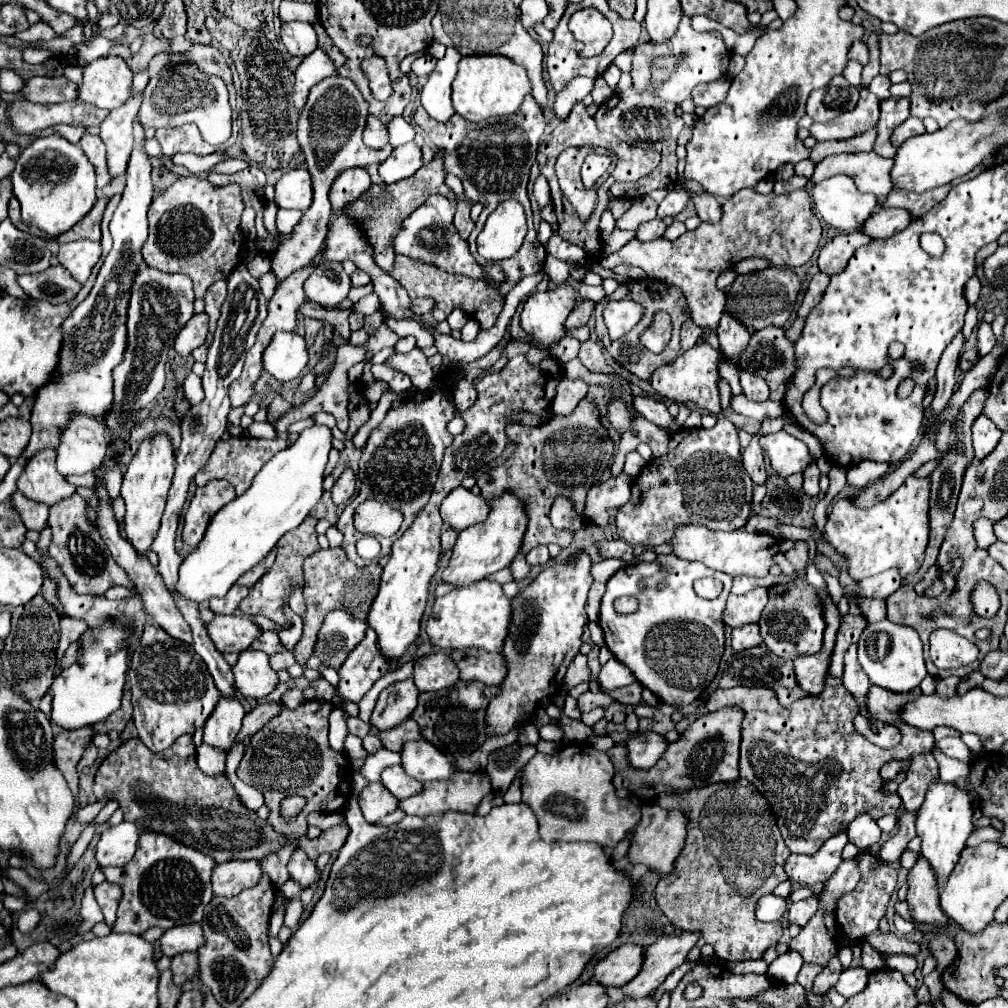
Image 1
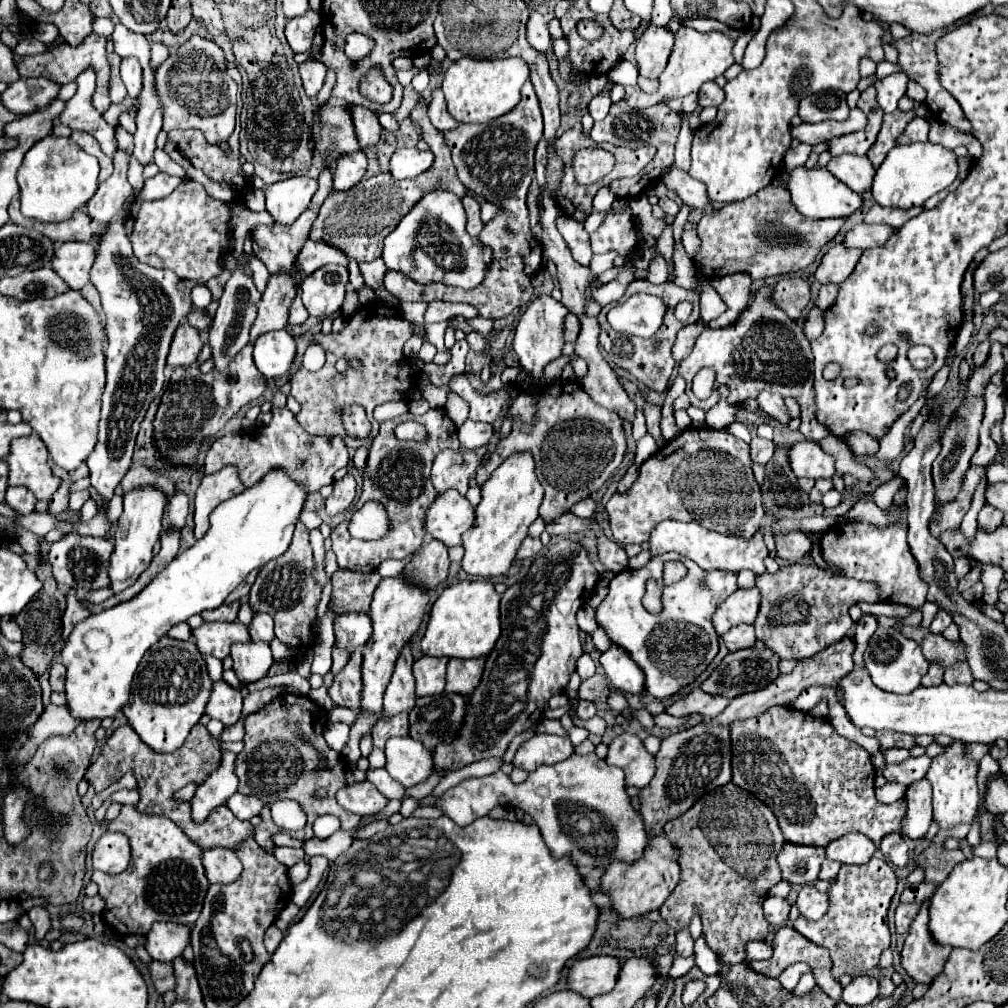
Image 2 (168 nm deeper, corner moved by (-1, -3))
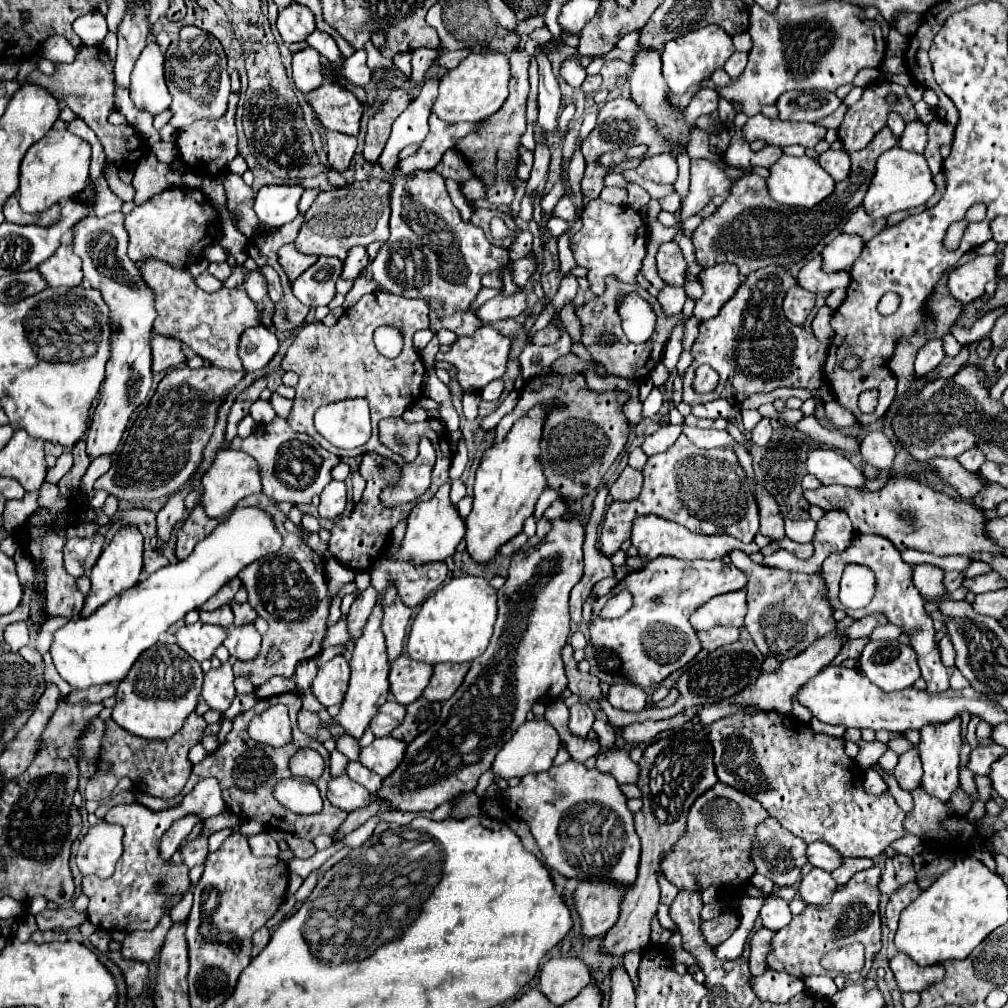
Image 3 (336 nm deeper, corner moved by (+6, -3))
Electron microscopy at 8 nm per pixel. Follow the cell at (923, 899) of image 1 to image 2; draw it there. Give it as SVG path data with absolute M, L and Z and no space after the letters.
M923 904L901 950L901 966L917 984L931 984L931 980L943 972L943 966L953 950L951 946L935 944L935 940L929 936L927 922L927 904Z

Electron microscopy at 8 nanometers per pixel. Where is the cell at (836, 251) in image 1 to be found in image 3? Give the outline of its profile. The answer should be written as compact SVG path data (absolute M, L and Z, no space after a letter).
M816 256L806 262L806 266L798 274L798 286L810 290L810 292L822 292L828 294L836 288L848 288L850 284L850 272L826 272L822 268L822 256Z

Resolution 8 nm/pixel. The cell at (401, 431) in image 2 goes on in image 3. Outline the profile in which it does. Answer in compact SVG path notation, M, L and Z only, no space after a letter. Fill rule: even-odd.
M372 292L362 296L352 308L348 308L340 320L334 326L324 326L320 320L314 320L306 324L304 328L298 330L294 336L294 342L290 344L286 358L282 360L282 370L284 372L296 372L300 382L296 386L296 398L290 416L286 418L288 426L296 432L304 432L312 436L322 448L328 452L338 455L340 458L356 457L358 454L364 454L368 450L374 450L378 454L392 459L394 462L402 465L402 486L400 488L386 488L382 492L382 502L386 506L402 504L402 502L412 502L424 490L430 486L430 470L434 466L434 446L430 440L424 436L420 442L418 456L412 462L402 461L399 454L387 449L378 436L378 422L386 416L402 416L402 412L410 406L416 404L420 398L420 388L422 388L422 376L424 376L424 364L420 360L420 354L412 348L412 334L420 328L428 328L428 304L424 300L408 300L402 296L394 294L384 294L384 292ZM378 326L394 326L402 332L404 336L404 348L402 354L394 360L384 358L378 354L372 334ZM344 398L364 398L370 404L370 416L372 416L372 435L368 442L360 448L345 450L336 448L324 440L312 422L314 412L330 402L338 402Z

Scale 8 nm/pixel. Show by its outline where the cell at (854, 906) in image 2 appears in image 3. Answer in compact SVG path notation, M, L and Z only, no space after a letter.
M872 866L868 870L858 872L850 878L848 884L838 886L830 904L826 908L804 908L798 916L792 916L792 922L778 930L772 940L772 952L770 952L770 968L772 970L786 970L798 978L806 978L810 974L828 974L834 976L834 972L828 972L820 966L820 958L824 952L832 948L842 948L852 942L864 942L866 946L866 966L860 972L860 980L864 980L872 966L872 956L880 952L880 914L878 914L878 882L880 882L882 870L878 866Z

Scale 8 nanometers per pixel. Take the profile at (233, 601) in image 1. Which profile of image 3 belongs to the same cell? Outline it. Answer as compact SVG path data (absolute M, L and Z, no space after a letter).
M222 606L218 610L212 610L212 612L206 612L206 610L200 610L200 620L206 622L206 624L216 624L216 626L232 626L232 620L234 620L234 614L232 614L232 608L230 606Z

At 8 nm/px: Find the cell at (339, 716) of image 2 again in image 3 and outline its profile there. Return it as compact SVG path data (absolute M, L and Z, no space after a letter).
M296 690L296 694L302 698L302 708L306 708L306 710L310 710L310 712L320 712L320 710L326 710L318 700L316 700L316 696L312 696L312 692L310 690L306 690L306 692L300 692L300 690Z

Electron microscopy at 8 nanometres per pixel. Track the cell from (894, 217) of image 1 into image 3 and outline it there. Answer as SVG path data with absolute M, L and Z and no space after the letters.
M838 234L824 250L824 268L832 270L846 270L854 264L854 260L864 250L864 240L854 234Z

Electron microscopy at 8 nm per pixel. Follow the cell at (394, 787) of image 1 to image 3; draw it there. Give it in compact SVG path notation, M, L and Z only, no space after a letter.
M348 762L346 774L352 780L356 780L358 784L362 784L364 788L368 788L372 794L376 794L382 788L382 778L378 774L374 774L372 770L368 770L366 766L362 766L360 762Z

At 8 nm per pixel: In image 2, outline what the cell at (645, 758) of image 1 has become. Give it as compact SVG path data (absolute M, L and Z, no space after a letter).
M621 734L609 744L607 764L619 766L625 772L627 786L645 788L655 774L655 758L645 750L635 734Z

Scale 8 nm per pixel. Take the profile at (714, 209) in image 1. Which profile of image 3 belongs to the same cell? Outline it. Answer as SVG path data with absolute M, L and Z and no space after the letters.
M658 154L644 158L636 172L644 180L652 180L656 184L674 184L678 178L678 164L672 154Z

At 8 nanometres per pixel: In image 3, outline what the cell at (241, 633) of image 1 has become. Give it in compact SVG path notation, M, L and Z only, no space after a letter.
M196 622L192 626L182 626L176 632L176 642L192 658L202 662L202 660L208 660L214 656L214 650L224 642L226 636L228 636L228 632L222 626Z

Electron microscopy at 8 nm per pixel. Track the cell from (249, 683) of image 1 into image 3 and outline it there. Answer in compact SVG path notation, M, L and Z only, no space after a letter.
M254 626L246 628L228 628L228 638L224 640L230 656L240 662L250 662L260 654L260 634Z

